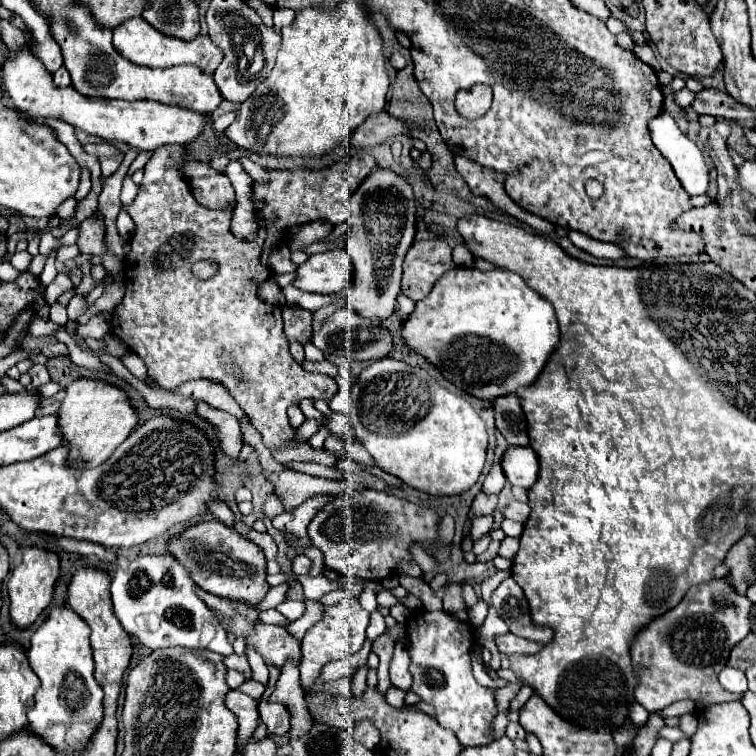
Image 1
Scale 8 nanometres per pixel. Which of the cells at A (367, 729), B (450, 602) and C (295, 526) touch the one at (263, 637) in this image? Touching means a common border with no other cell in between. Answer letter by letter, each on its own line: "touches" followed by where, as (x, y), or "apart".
A: apart
B: apart
C: apart

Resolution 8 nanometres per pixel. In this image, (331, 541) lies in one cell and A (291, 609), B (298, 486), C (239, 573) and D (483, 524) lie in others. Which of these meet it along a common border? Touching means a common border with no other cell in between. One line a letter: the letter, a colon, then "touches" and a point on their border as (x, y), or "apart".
A: apart
B: touches (351, 493)
C: apart
D: apart

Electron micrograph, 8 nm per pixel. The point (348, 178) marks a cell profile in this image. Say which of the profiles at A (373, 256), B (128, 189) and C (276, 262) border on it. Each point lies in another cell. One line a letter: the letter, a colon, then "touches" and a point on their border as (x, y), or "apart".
A: touches (352, 193)
B: touches (134, 198)
C: touches (269, 257)

